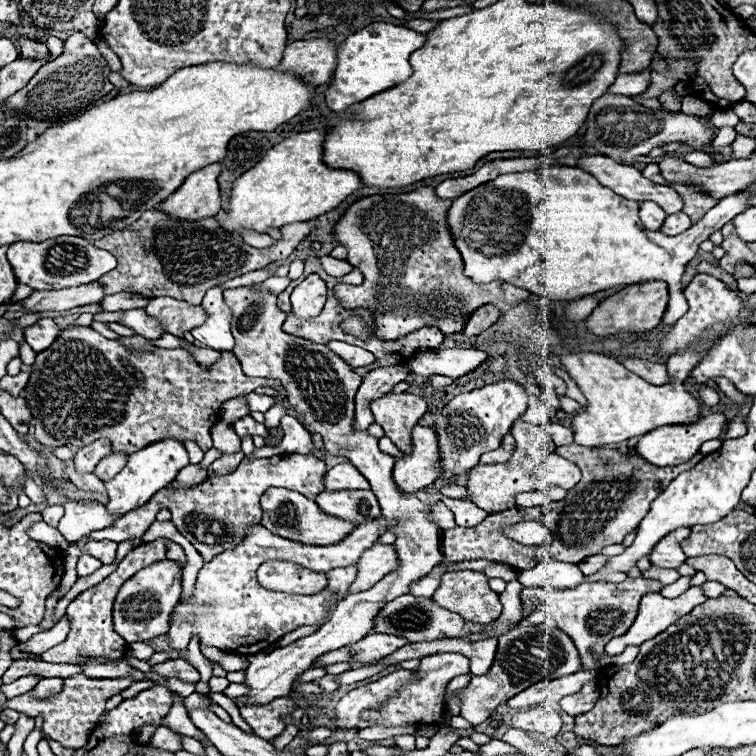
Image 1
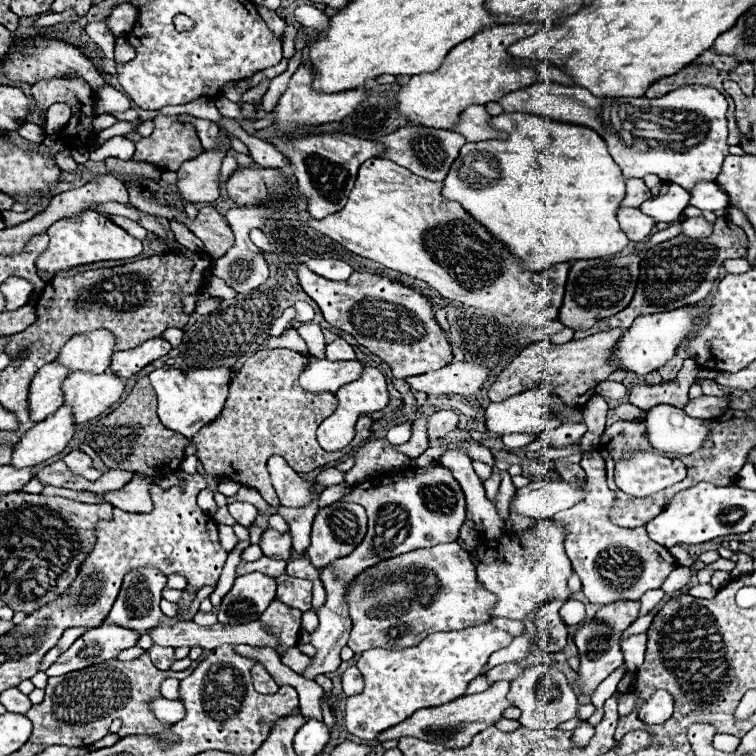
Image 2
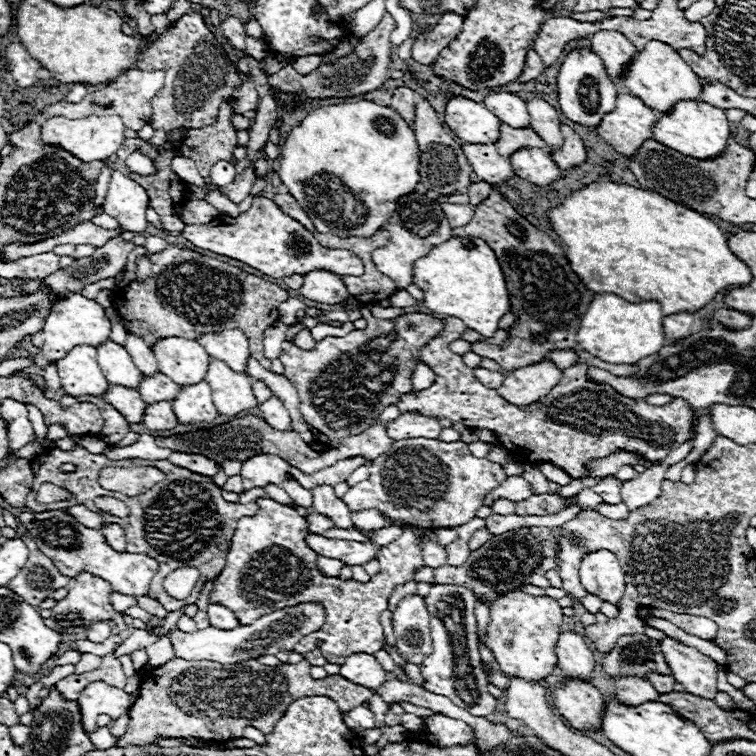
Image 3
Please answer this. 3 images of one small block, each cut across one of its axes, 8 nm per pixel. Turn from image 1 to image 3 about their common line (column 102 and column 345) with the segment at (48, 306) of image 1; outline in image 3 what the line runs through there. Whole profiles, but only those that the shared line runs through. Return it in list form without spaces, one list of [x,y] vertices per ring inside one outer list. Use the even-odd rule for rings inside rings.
[[[312,270],[310,274],[302,274],[304,284],[298,290],[304,298],[320,302],[320,304],[340,304],[350,294],[346,292],[340,276],[330,274],[326,270]]]

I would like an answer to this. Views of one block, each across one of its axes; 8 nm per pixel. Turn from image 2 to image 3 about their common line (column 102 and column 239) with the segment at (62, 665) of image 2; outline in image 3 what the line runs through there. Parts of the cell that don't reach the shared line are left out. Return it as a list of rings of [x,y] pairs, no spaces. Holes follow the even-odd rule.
[[[302,602],[298,606],[288,606],[282,610],[274,610],[252,624],[240,624],[234,630],[220,630],[220,628],[204,628],[196,632],[180,632],[172,630],[170,640],[178,658],[184,660],[210,660],[220,664],[234,664],[250,658],[258,658],[264,654],[278,654],[282,650],[294,650],[294,646],[308,634],[322,628],[326,616],[324,606],[320,602]]]

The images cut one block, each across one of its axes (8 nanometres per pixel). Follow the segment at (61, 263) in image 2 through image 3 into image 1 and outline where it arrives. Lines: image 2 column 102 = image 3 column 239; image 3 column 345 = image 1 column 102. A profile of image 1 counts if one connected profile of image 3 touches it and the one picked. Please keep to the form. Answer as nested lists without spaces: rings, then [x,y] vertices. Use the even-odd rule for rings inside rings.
[[[56,236],[42,242],[16,242],[8,248],[8,260],[14,268],[14,274],[20,284],[26,284],[34,290],[60,290],[70,286],[80,286],[98,280],[108,270],[114,270],[116,258],[92,246],[80,236]]]

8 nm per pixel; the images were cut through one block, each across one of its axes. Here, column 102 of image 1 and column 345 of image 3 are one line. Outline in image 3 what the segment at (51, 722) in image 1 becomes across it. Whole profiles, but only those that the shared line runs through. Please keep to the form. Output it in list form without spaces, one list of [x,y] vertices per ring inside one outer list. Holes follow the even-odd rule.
[[[174,658],[164,666],[152,668],[142,678],[140,696],[128,708],[130,722],[126,734],[120,738],[120,746],[154,744],[156,738],[202,738],[222,742],[240,738],[246,726],[258,728],[262,734],[270,734],[286,708],[298,698],[328,696],[344,714],[362,702],[368,702],[372,694],[372,690],[352,684],[338,674],[314,680],[306,660],[298,664],[280,662],[278,666],[264,666],[258,660],[222,666],[216,662]]]

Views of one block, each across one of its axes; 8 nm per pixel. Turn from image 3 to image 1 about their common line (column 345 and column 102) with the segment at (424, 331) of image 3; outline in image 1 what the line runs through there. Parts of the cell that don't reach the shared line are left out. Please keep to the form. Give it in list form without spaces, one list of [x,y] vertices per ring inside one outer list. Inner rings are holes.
[[[70,326],[70,330],[64,330],[48,350],[36,354],[30,382],[24,388],[24,398],[32,412],[36,426],[34,434],[40,444],[70,444],[82,448],[96,442],[98,438],[108,438],[112,440],[112,452],[132,454],[160,438],[194,440],[202,450],[212,448],[210,428],[218,422],[218,410],[222,402],[250,394],[260,386],[272,386],[276,390],[282,388],[282,384],[272,378],[248,378],[242,372],[234,352],[222,352],[222,358],[210,370],[202,370],[194,356],[184,348],[156,348],[148,354],[132,354],[120,342],[100,336],[90,326]]]

